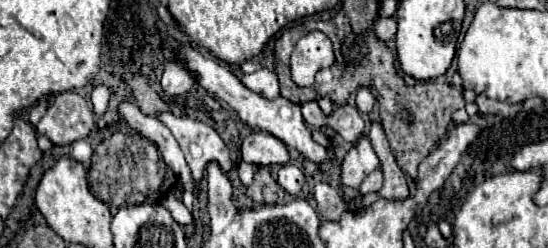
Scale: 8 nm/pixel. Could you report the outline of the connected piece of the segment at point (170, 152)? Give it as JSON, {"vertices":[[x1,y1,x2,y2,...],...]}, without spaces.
{"vertices":[[122,100,120,102,118,114,120,114,120,118,126,120,126,124,132,130,136,130,140,136,144,136,146,140,156,144,156,148,162,154,166,166,178,174,178,178,182,180,184,188,192,190,194,188,194,180,190,176,190,168,188,168,188,164,184,160,184,154,182,154,178,142,174,140,172,132,158,118,144,116,140,112,140,108,136,104,132,104,130,100]]}

